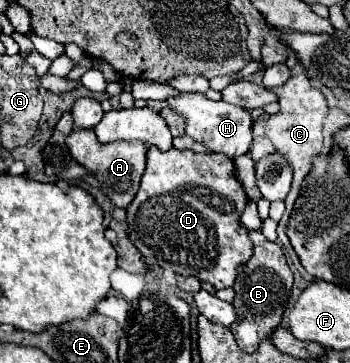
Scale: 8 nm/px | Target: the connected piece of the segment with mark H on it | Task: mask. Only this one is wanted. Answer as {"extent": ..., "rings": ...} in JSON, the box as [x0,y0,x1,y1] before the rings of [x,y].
{"extent":[168,92,252,158],"rings":[[[182,92],[178,98],[168,100],[170,108],[186,116],[186,134],[204,144],[210,152],[226,154],[228,158],[238,158],[250,150],[252,144],[252,118],[250,114],[234,104],[228,104],[224,100],[214,102],[208,100],[200,92]]]}

